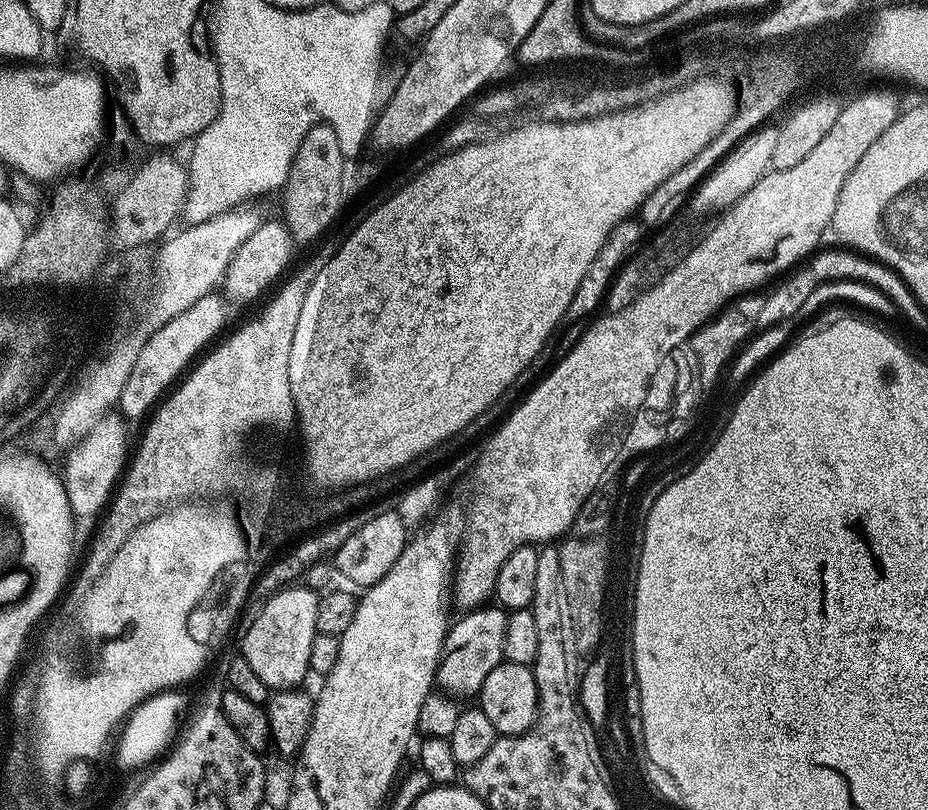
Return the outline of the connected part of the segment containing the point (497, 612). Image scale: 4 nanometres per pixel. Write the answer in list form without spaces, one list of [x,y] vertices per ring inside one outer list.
[[[481,606],[468,610],[456,625],[454,623],[444,633],[444,645],[440,651],[440,661],[436,666],[434,684],[445,697],[475,697],[486,674],[504,660],[502,638],[504,637],[505,609],[499,606]]]

